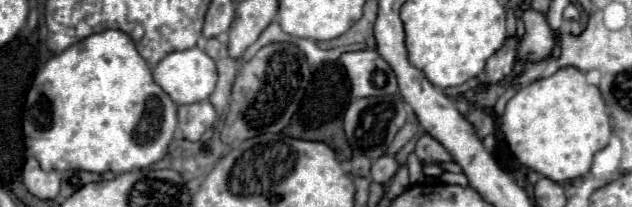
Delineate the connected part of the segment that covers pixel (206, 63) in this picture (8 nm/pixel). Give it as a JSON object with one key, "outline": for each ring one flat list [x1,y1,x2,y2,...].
{"outline":[[198,47,186,51,172,51,168,53,156,67,154,67,154,81,170,95,176,105,186,105,192,101,204,101,210,97,216,85,216,63]]}

